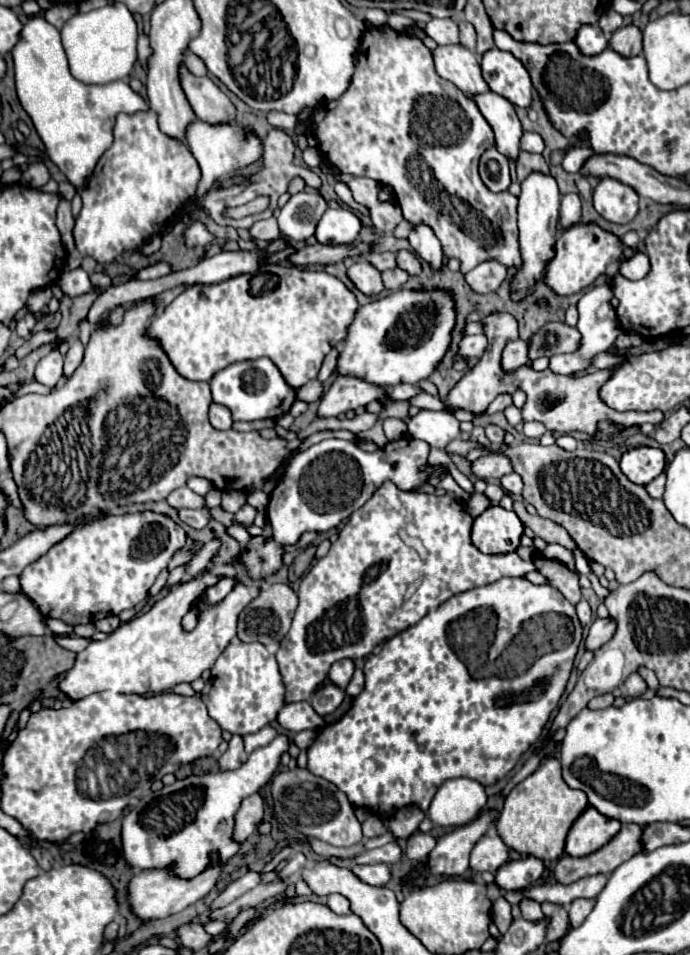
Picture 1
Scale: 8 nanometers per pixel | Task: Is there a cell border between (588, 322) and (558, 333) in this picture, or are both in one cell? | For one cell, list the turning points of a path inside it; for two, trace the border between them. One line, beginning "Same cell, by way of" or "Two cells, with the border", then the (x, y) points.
Two cells, with the border (549, 359), (557, 355), (557, 353), (570, 353), (578, 348), (581, 334), (578, 332), (577, 327)

